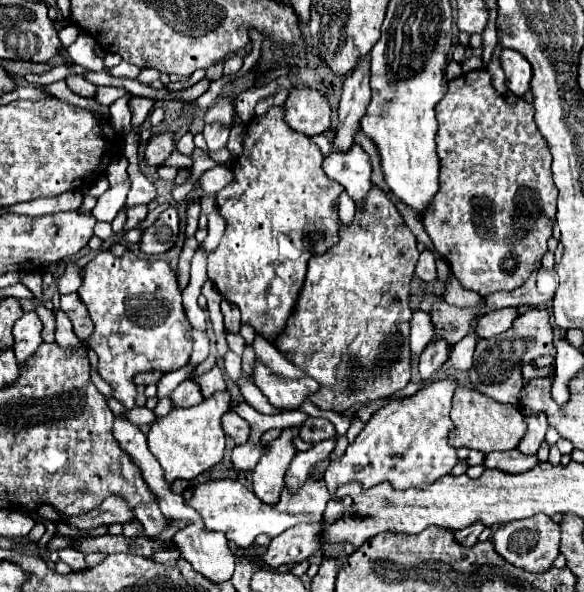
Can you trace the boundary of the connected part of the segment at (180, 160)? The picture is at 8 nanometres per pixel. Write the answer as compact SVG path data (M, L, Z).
M177 149L173 151L171 156L163 163L163 166L171 167L186 167L190 168L192 166L193 160L190 156L182 155L178 152Z

